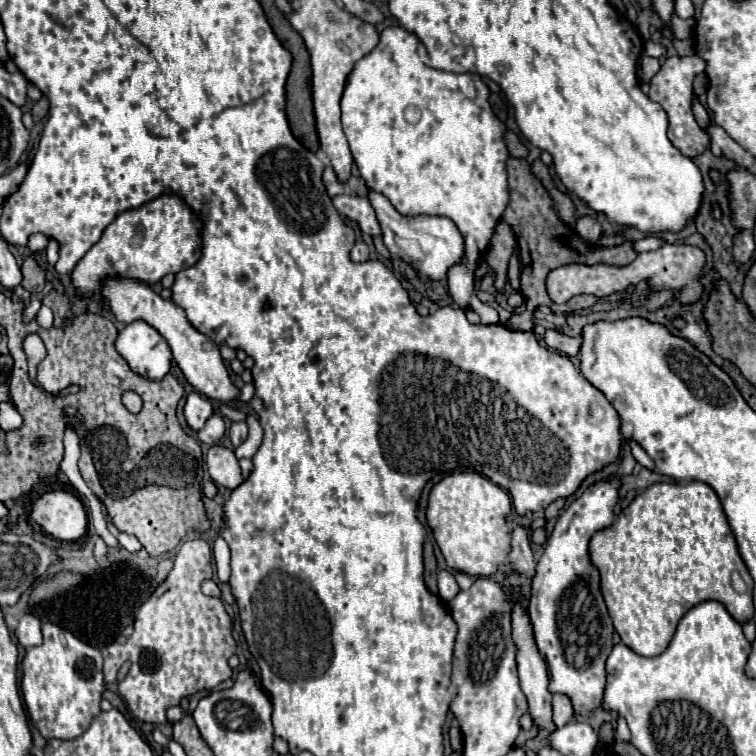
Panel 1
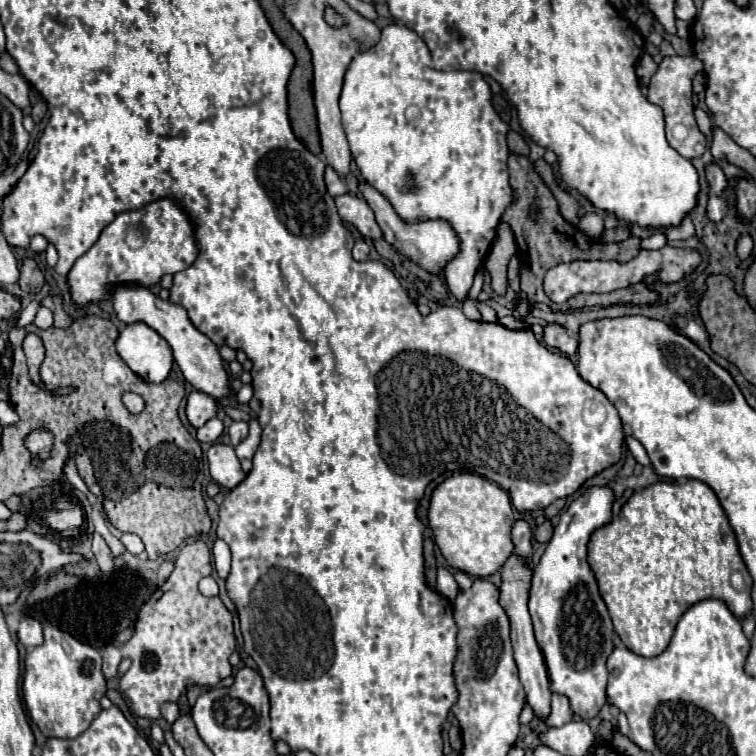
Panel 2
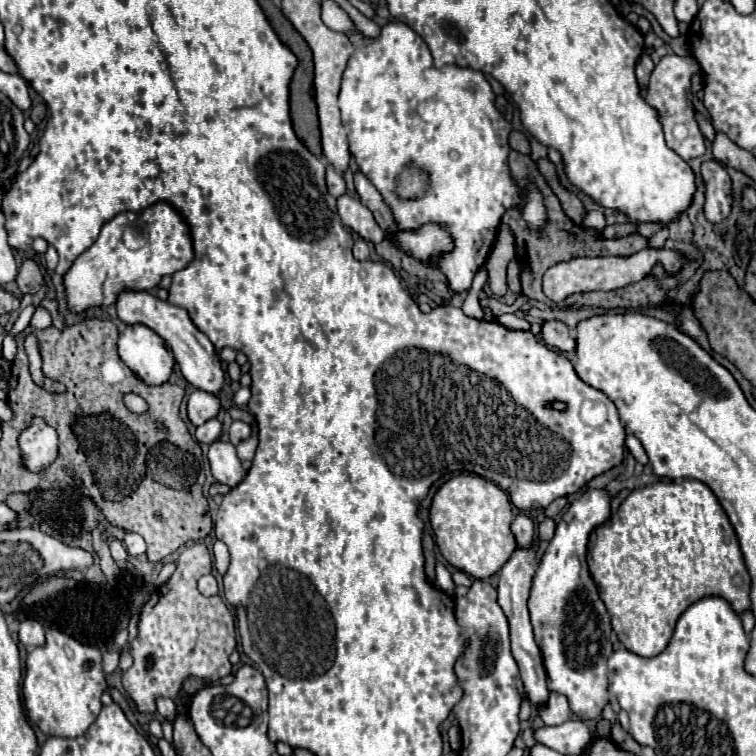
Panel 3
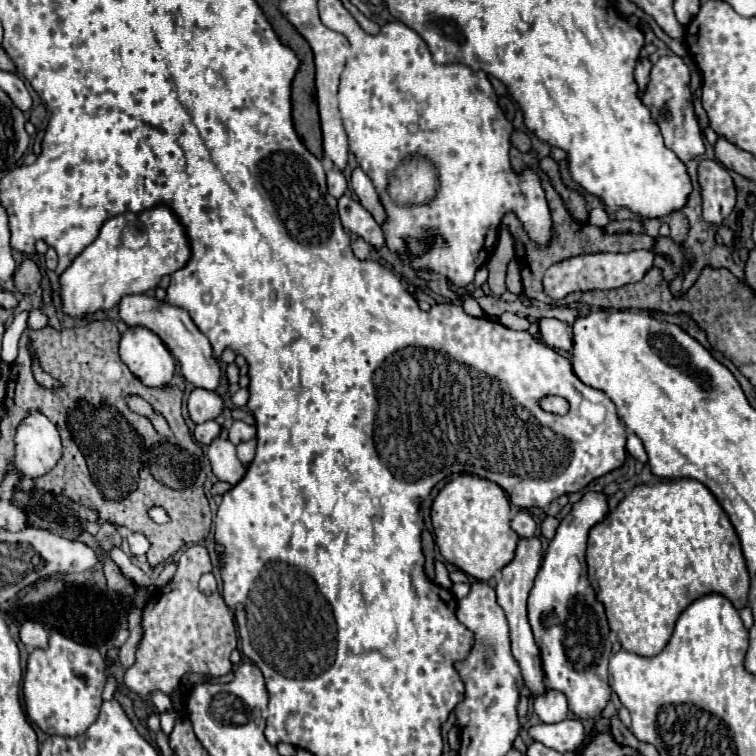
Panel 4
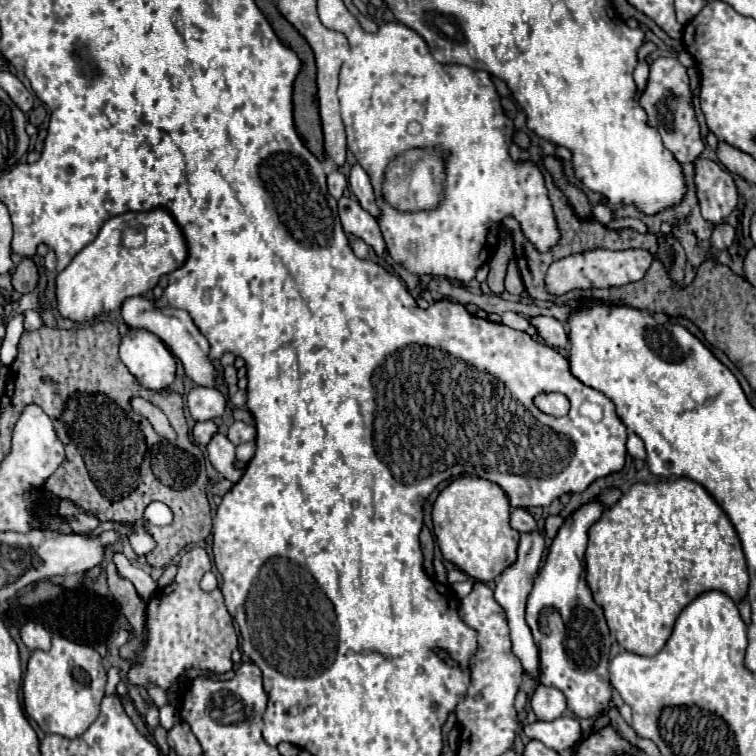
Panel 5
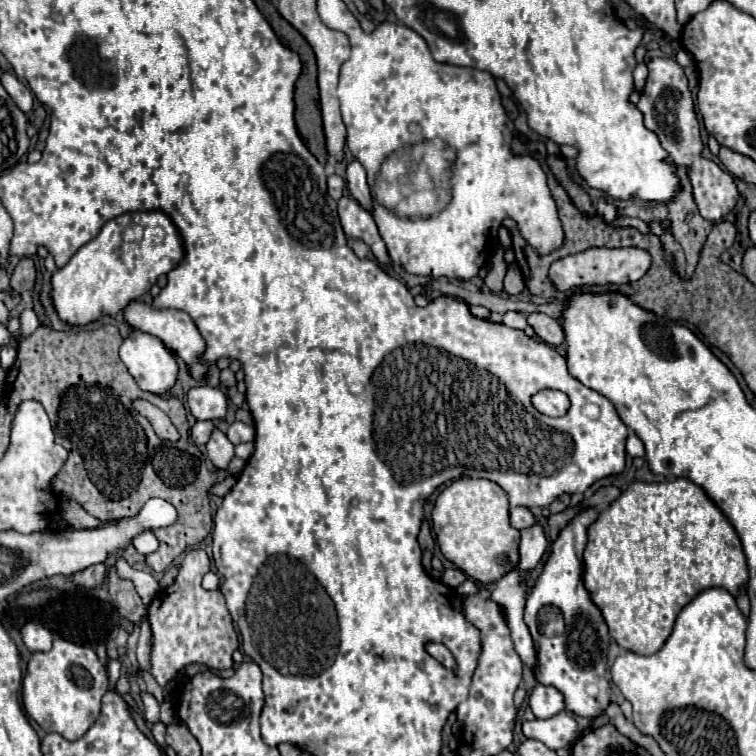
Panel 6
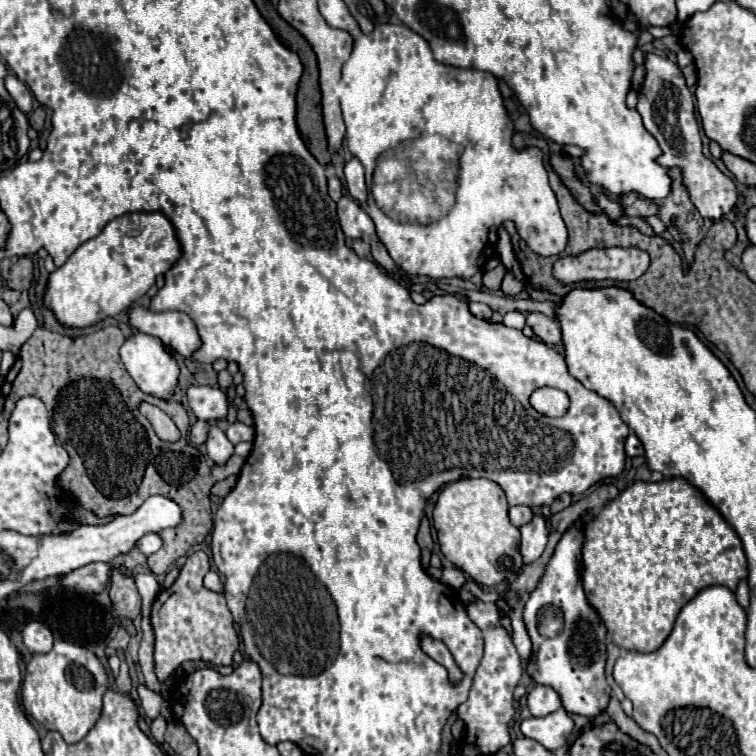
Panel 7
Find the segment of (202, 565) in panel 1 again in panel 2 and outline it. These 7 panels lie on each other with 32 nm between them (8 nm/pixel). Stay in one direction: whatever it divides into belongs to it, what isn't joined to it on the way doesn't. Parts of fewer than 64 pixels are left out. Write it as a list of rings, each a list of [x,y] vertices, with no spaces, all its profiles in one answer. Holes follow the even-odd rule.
[[[190,542],[190,544],[186,544],[180,550],[174,566],[176,568],[170,574],[170,578],[140,608],[134,636],[122,646],[106,646],[102,650],[102,671],[106,678],[114,678],[116,676],[116,670],[118,670],[118,664],[120,664],[122,658],[126,658],[126,656],[132,658],[130,670],[120,680],[120,690],[132,702],[134,714],[148,716],[152,720],[160,718],[160,704],[166,702],[166,700],[176,702],[178,696],[184,692],[186,684],[196,682],[196,684],[202,684],[202,686],[216,686],[222,678],[230,676],[232,674],[232,666],[230,666],[228,658],[236,650],[232,614],[228,612],[228,608],[222,604],[222,600],[218,596],[216,598],[206,598],[206,596],[202,596],[198,592],[198,580],[202,576],[212,574],[212,562],[210,562],[208,546],[204,542]]]

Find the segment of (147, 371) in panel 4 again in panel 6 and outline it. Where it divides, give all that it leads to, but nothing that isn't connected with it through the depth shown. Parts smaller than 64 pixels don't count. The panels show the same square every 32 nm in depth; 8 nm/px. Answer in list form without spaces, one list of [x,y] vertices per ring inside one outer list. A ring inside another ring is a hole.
[[[132,330],[120,346],[120,358],[136,384],[152,394],[166,394],[178,378],[178,364],[160,338]]]

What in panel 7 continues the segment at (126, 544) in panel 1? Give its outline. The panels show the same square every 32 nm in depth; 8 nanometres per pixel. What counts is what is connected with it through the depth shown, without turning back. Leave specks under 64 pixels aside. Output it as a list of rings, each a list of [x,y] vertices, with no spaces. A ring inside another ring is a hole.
[[[148,534],[148,536],[144,536],[142,540],[140,540],[140,544],[138,544],[138,550],[140,552],[144,552],[146,556],[148,554],[154,554],[154,552],[158,552],[160,548],[162,548],[162,538],[158,536],[158,534]]]

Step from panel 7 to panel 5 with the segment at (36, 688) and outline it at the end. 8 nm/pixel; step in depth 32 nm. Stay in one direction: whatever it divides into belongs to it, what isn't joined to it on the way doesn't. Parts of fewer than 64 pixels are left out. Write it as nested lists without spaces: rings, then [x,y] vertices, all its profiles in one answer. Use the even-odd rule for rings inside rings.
[[[62,636],[52,638],[52,648],[48,652],[32,652],[26,676],[22,684],[24,710],[36,720],[36,724],[48,734],[60,734],[64,738],[82,736],[90,724],[100,714],[100,702],[106,690],[106,670],[102,666],[100,654],[90,648],[66,640]]]

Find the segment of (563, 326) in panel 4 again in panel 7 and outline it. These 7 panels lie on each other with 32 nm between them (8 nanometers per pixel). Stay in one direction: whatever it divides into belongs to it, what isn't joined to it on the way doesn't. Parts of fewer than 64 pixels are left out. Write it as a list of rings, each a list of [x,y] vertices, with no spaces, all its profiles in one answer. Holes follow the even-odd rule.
[[[532,312],[532,314],[526,314],[526,326],[530,326],[534,330],[534,334],[546,342],[548,346],[554,346],[556,342],[562,340],[562,334],[560,334],[560,326],[554,318],[548,318],[540,312]]]

